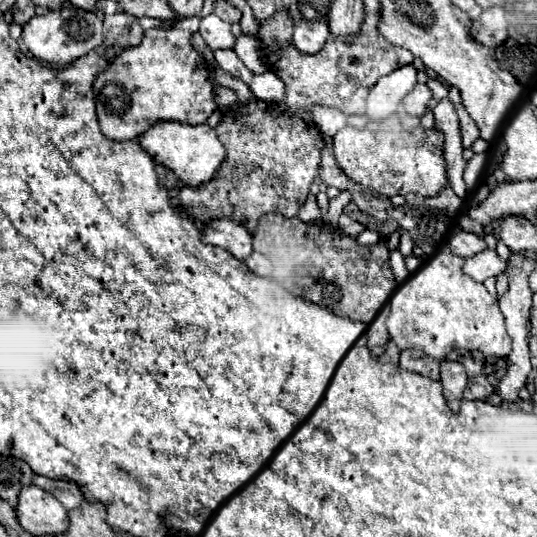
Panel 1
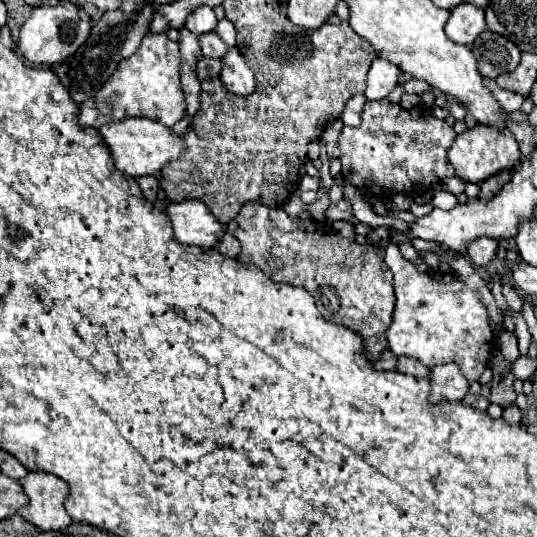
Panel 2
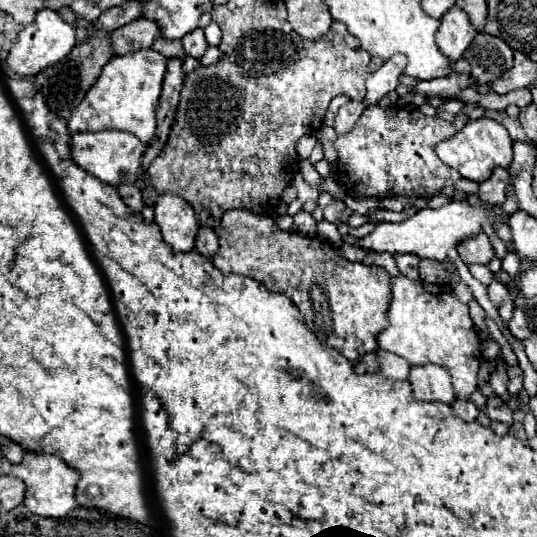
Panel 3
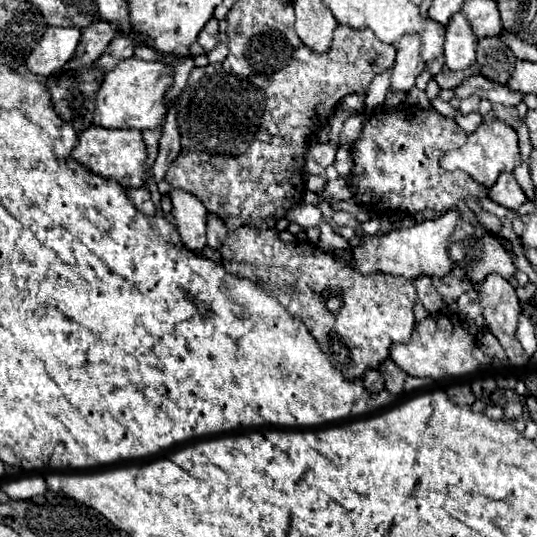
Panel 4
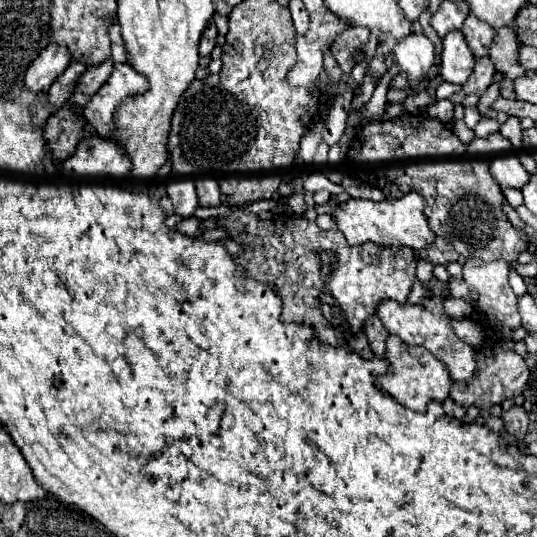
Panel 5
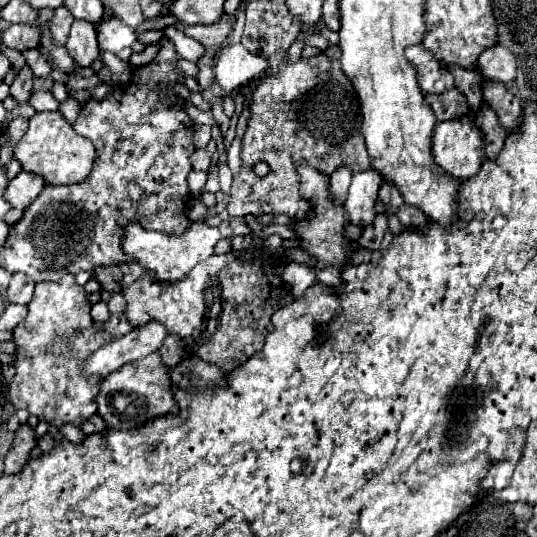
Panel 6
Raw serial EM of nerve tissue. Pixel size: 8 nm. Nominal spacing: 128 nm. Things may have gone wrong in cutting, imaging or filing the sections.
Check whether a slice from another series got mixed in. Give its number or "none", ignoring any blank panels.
none

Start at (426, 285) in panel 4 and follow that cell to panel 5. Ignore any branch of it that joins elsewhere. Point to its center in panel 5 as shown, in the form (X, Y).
(425, 270)

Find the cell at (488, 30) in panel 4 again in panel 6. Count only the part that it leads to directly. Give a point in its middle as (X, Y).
(59, 25)

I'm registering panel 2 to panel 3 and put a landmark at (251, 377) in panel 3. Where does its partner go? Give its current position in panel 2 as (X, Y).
(265, 371)

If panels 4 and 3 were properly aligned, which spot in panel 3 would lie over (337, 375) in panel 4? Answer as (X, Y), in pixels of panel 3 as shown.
(323, 361)

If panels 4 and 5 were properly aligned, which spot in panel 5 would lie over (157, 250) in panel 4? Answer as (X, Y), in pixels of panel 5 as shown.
(154, 223)

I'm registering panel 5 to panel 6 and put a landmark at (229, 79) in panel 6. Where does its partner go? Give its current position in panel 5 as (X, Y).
(307, 93)

